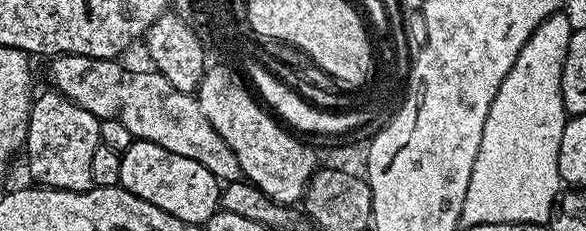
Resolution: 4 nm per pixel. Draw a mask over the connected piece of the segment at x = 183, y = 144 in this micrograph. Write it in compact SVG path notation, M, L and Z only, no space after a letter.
M58 55L51 60L48 67L48 79L53 88L65 95L74 105L82 105L86 113L94 113L96 119L109 119L110 121L122 121L126 129L130 129L133 140L145 139L154 145L162 145L162 149L170 149L170 153L179 153L182 157L190 157L198 161L198 165L206 165L214 177L224 183L235 183L241 178L242 172L238 163L238 157L226 141L210 125L206 119L206 113L200 108L200 100L195 94L174 89L170 81L159 71L131 72L123 67L120 61L114 59L95 59L94 57L82 57L81 55Z

